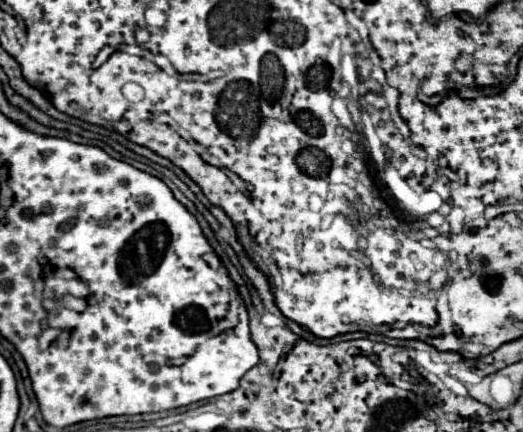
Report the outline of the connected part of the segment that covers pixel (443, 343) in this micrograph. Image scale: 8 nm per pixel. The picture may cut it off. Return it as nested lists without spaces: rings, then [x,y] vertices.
[[[446,335],[446,337],[426,337],[426,343],[434,345],[438,351],[460,351],[460,343],[456,335]]]

